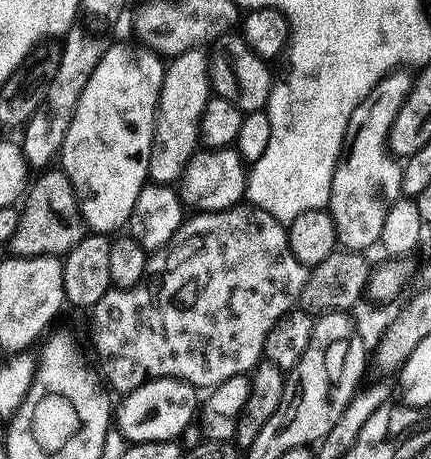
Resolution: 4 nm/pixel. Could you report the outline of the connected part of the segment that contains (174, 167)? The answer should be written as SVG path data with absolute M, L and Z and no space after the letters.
M205 48L189 49L179 57L169 58L162 74L160 99L158 100L158 116L154 119L154 142L150 152L151 182L160 185L170 185L177 182L186 170L186 164L193 159L200 148L200 125L206 104L210 102L212 86L210 84L210 58Z

